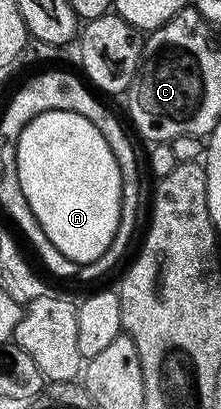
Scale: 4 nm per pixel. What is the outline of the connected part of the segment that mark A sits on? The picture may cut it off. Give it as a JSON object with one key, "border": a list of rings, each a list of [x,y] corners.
{"border":[[[48,111],[44,115],[36,115],[36,119],[32,119],[18,137],[18,178],[26,196],[26,208],[32,211],[46,240],[54,244],[54,250],[61,257],[80,266],[100,259],[100,255],[108,251],[122,214],[120,167],[104,135],[100,135],[84,115],[76,115],[72,111]]]}

